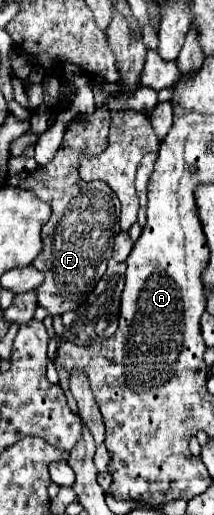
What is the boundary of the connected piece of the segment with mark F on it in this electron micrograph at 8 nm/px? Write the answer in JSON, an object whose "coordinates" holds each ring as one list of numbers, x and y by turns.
{"coordinates":[[93,87,93,93,95,93,97,109,93,113,81,115,80,121,73,121,73,125,69,125,69,129,65,131,63,149,57,151,57,155,47,165,39,165,33,173,29,173,25,179,19,181,21,189,33,191,35,197,39,197,41,201,47,201,53,209,51,219,41,229,43,251,33,261,33,267,41,269,45,275,45,281,37,287,37,305,45,307,49,311,49,315,63,315,65,311,77,309,87,299,89,291,93,291,97,281,103,277,107,261,113,251,113,237,121,231,119,229,119,209,121,207,119,207,117,195,103,181,87,183,87,181,81,181,79,173,77,173,77,149,81,149,81,145,101,145,101,141,105,141,105,129,109,129,109,111,103,109,107,95,103,95,97,87]]}

